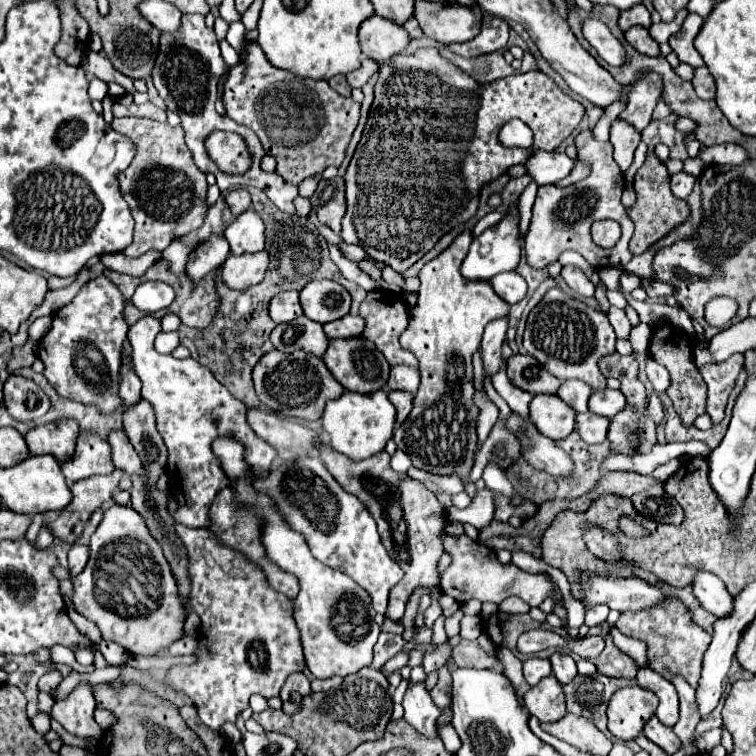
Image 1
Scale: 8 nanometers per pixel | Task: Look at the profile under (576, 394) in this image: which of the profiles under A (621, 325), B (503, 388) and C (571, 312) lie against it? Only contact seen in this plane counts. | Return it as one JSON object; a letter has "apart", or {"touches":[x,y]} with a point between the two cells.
{"A":"apart","B":"apart","C":{"touches":[580,380]}}

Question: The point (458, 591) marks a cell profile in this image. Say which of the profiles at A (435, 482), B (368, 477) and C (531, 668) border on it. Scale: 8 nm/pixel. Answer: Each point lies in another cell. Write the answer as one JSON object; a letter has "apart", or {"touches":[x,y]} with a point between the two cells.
{"A":"apart","B":{"touches":[443,542]},"C":"apart"}

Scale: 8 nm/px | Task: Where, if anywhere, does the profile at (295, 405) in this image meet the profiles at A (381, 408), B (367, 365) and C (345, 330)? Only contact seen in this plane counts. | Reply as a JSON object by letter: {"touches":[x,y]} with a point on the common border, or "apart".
{"A":{"touches":[326,403]},"B":{"touches":[332,374]},"C":"apart"}

